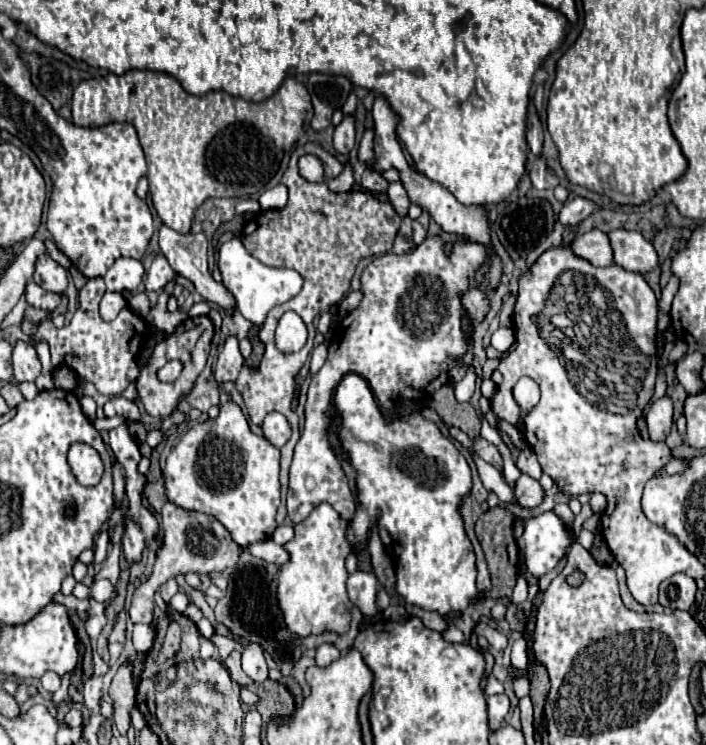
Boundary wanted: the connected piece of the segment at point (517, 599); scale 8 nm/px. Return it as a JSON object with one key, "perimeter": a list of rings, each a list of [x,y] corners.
{"perimeter":[[[519,571],[519,573],[517,573],[515,589],[513,589],[513,595],[509,597],[509,601],[511,601],[511,605],[521,605],[525,599],[527,599],[527,581],[525,581],[523,573]]]}

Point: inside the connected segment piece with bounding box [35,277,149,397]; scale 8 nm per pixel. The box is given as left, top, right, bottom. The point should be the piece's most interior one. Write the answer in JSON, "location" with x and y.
{"location":[104,353]}

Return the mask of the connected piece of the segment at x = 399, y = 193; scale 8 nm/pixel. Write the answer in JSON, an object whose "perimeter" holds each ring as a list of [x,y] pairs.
{"perimeter":[[[399,181],[391,183],[389,189],[387,189],[387,195],[389,195],[389,203],[393,203],[393,209],[397,211],[397,215],[407,217],[407,211],[409,211],[409,197],[407,197],[403,185],[401,185]]]}

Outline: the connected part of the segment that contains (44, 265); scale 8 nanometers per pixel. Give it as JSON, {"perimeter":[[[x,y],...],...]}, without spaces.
{"perimeter":[[[47,253],[37,259],[33,281],[51,293],[65,293],[69,283],[67,271],[59,263],[55,263]]]}

